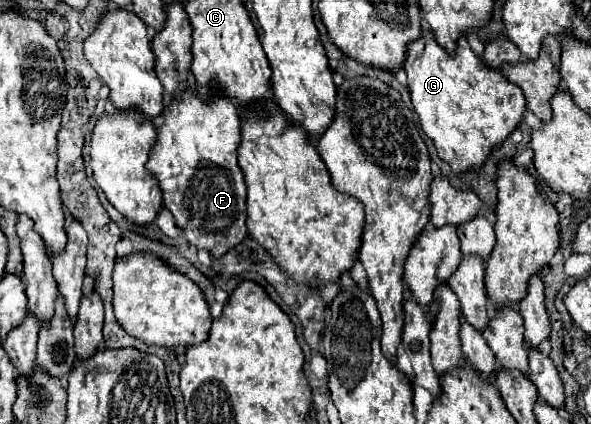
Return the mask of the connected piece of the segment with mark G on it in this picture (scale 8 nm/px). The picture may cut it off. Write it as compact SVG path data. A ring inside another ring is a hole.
M423 29L421 37L407 45L403 67L407 71L411 103L419 115L421 129L433 139L439 157L449 161L455 173L479 167L491 149L501 143L523 117L523 91L507 83L501 71L481 63L465 37L459 37L455 53L447 53L447 49L435 41L431 29Z

